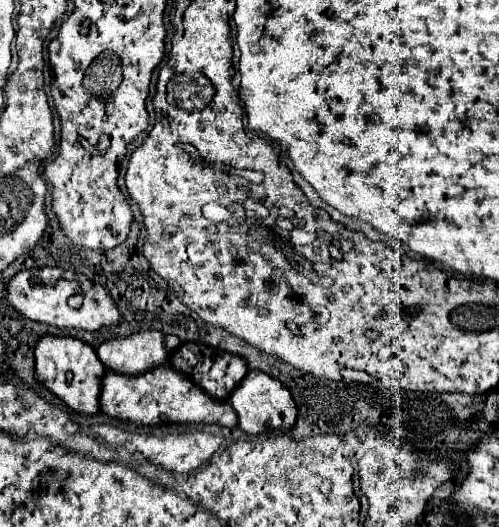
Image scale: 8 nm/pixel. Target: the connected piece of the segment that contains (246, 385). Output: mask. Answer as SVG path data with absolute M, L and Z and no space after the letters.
M252 371L244 377L244 381L230 395L230 405L238 415L240 429L246 431L248 435L260 435L266 431L288 431L294 427L296 415L298 415L298 409L290 391L278 379L272 379L270 375L260 371Z

